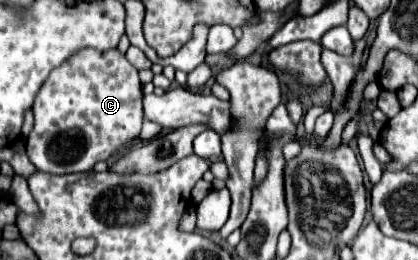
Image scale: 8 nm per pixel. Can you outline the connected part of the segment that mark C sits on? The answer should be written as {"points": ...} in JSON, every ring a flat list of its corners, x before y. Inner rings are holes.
{"points":[[87,50,79,52,79,56,71,56,61,68,55,68,39,96,33,104,35,126,27,138,27,156,35,164,37,170,47,174,71,174,71,172,87,172,99,160,107,160,121,146,133,142,141,132,143,108,141,108,141,82,135,66,127,62,127,58,119,50]]}

